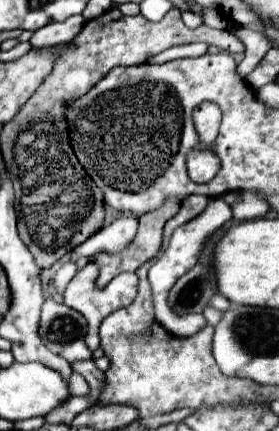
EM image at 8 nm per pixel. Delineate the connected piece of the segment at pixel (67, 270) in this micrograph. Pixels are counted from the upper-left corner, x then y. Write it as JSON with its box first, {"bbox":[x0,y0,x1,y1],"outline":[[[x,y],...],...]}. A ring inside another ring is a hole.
{"bbox":[55,261,77,293],"outline":[[[69,261],[69,263],[65,263],[59,271],[57,271],[57,275],[55,275],[55,287],[57,287],[57,291],[59,293],[63,293],[65,291],[65,285],[73,279],[73,275],[77,273],[77,265],[73,263],[73,261]]]}

